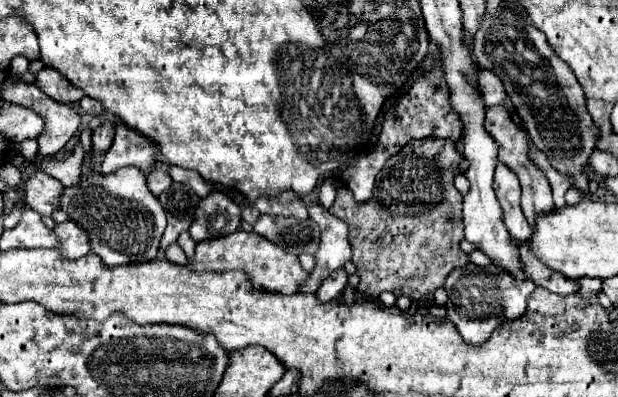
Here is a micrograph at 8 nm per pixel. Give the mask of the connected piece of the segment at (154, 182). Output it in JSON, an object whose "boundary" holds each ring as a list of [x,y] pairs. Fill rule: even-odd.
{"boundary":[[[155,170],[155,172],[151,172],[151,174],[147,174],[147,184],[149,184],[149,190],[155,194],[155,196],[159,196],[165,188],[169,188],[171,186],[171,176],[167,174],[167,172],[161,172],[161,170]]]}

